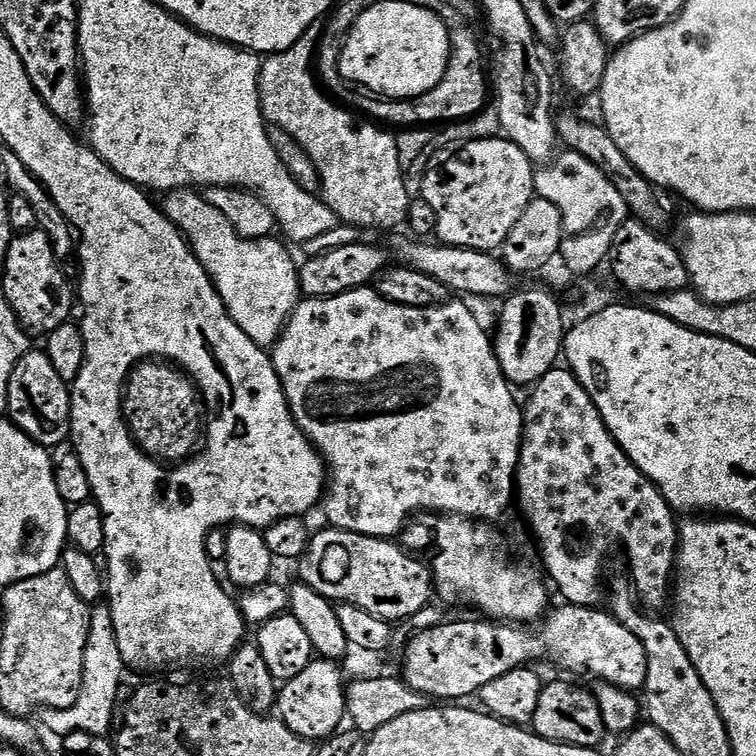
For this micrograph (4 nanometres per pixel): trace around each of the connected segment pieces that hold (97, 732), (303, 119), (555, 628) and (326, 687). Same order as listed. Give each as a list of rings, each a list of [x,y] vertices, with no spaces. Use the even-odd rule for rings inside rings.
[[[106,604],[95,605],[92,608],[90,634],[87,636],[83,658],[82,688],[79,690],[78,701],[68,708],[43,709],[40,718],[45,728],[58,738],[74,732],[90,733],[94,738],[100,738],[112,724],[114,704],[118,696],[118,680],[124,671],[124,659],[114,634],[112,612]]]
[[[319,23],[309,26],[302,34],[302,38],[298,38],[298,42],[294,42],[294,46],[290,46],[281,52],[273,52],[261,63],[260,66],[260,108],[264,112],[264,119],[269,125],[275,126],[288,132],[302,146],[302,150],[312,159],[316,172],[320,175],[318,185],[319,195],[322,197],[324,205],[330,210],[334,210],[337,221],[353,224],[356,228],[392,228],[395,224],[403,225],[408,215],[409,195],[406,190],[406,182],[402,174],[402,166],[398,166],[398,146],[396,145],[396,136],[391,131],[385,130],[381,125],[375,122],[369,122],[367,119],[361,118],[357,113],[349,110],[347,107],[341,106],[337,101],[329,98],[323,87],[318,83],[317,77],[314,75],[314,57],[317,55],[318,47],[316,43],[320,40]]]
[[[561,603],[561,608],[553,607],[535,626],[513,626],[508,622],[497,622],[491,618],[476,618],[480,620],[452,620],[442,622],[433,628],[422,628],[415,633],[416,637],[409,642],[404,648],[404,672],[402,671],[402,679],[418,694],[422,694],[425,698],[434,699],[436,702],[464,702],[467,696],[475,697],[482,686],[494,682],[494,678],[502,678],[502,674],[506,674],[515,668],[523,668],[525,666],[535,665],[535,660],[549,660],[552,664],[557,664],[560,668],[565,668],[568,672],[577,672],[580,676],[593,676],[596,682],[603,682],[611,686],[611,688],[621,688],[623,692],[639,693],[643,689],[646,682],[646,646],[642,646],[642,642],[638,638],[638,634],[634,634],[630,630],[626,630],[626,626],[622,626],[622,622],[618,622],[607,610],[601,610],[599,607],[578,606],[577,604]]]
[[[314,658],[293,680],[283,681],[282,687],[276,694],[275,715],[294,734],[298,734],[303,740],[323,742],[329,736],[341,731],[346,720],[344,706],[344,693],[346,691],[346,679],[340,673],[341,665],[335,660]]]

